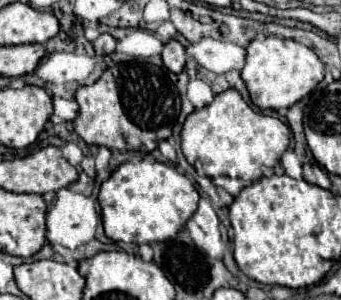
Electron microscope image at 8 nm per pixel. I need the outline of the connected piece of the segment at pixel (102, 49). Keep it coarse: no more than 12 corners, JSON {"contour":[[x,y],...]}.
{"contour":[[102,33],[94,41],[98,57],[110,55],[116,49],[116,39]]}

